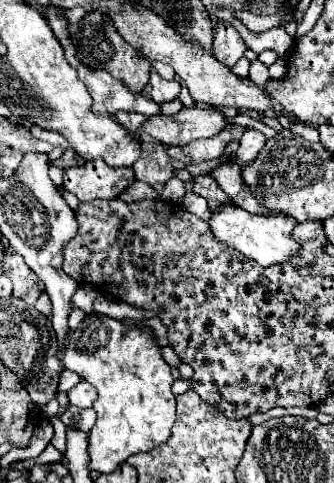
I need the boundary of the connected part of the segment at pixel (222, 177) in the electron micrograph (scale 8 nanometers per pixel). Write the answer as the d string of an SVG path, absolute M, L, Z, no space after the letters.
M234 161L224 163L218 169L210 171L210 175L214 177L214 181L218 183L218 187L228 195L228 199L236 207L242 207L248 213L276 215L276 211L268 211L268 209L260 207L256 203L256 199L252 199L252 195L248 195L248 191L244 191L244 183L240 183L240 165L238 163L234 163Z

